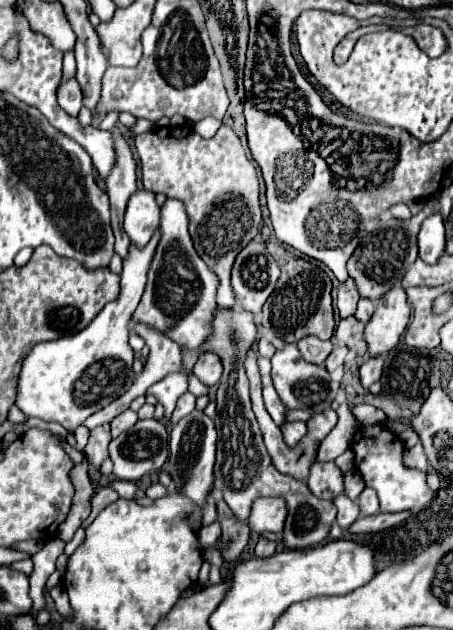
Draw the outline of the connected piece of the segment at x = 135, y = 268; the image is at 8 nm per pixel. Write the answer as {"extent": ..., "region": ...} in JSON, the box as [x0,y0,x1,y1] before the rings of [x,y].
{"extent":[17,231,159,431],"region":[[[159,231],[147,243],[147,247],[137,249],[131,245],[129,257],[123,261],[121,273],[121,293],[119,297],[105,305],[105,309],[77,335],[61,337],[55,341],[39,343],[23,361],[19,375],[19,395],[17,407],[27,417],[39,417],[43,421],[61,423],[67,431],[75,431],[89,415],[107,407],[111,401],[129,391],[135,381],[133,355],[129,345],[129,317],[137,309],[139,299],[145,289],[147,271],[159,241]]]}

